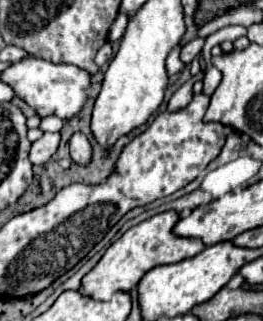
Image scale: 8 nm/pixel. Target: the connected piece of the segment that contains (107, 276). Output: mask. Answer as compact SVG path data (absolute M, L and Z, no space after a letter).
M165 211L159 215L153 215L145 219L143 223L131 227L125 231L99 259L99 263L83 277L81 283L81 293L93 299L109 301L115 291L131 291L141 277L157 267L157 265L167 265L167 263L177 263L189 257L195 257L205 249L205 243L201 239L191 239L191 237L179 237L173 233L173 227L179 221L177 211Z

